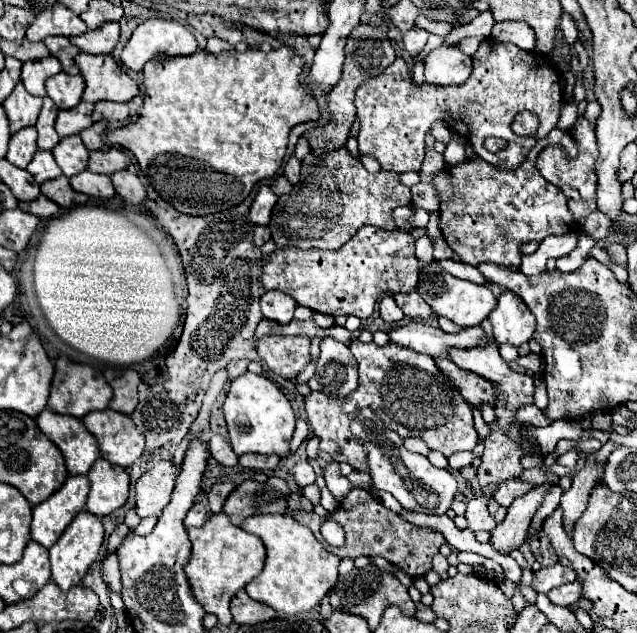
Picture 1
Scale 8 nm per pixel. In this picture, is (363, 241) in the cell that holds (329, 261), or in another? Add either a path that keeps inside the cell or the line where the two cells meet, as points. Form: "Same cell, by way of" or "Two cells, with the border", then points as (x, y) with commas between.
Same cell, by way of (348, 249)

